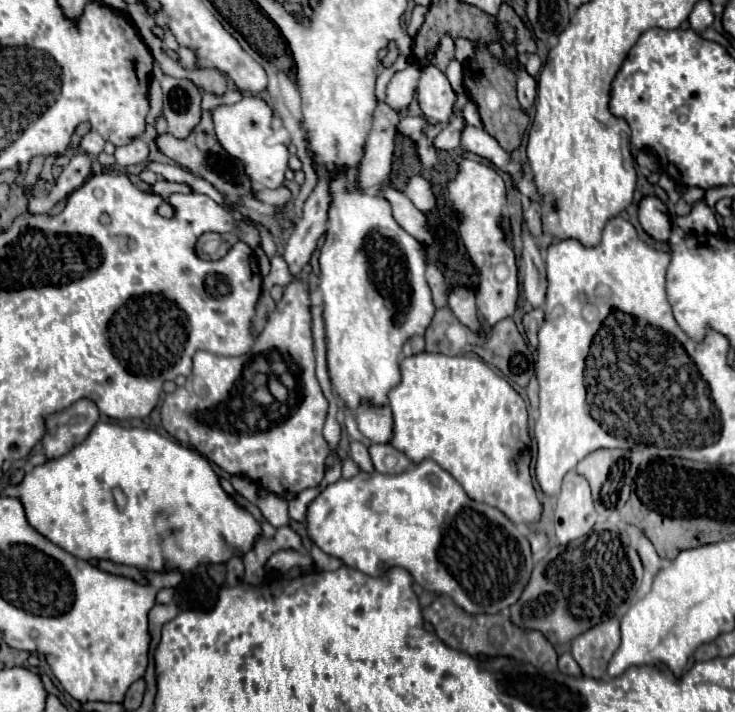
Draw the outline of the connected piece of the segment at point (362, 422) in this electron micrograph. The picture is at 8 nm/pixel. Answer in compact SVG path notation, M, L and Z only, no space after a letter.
M359 406L357 412L359 430L373 442L373 444L389 444L393 438L393 414L389 406Z

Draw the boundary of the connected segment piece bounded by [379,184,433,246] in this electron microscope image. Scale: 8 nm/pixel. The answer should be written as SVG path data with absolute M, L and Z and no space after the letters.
M383 184L379 186L381 188L381 196L389 200L391 208L393 208L393 218L397 220L397 224L407 230L415 240L419 240L421 244L431 244L433 242L433 236L429 232L429 226L427 226L427 220L425 220L425 214L421 210L417 210L413 206L413 202L399 190L395 190L393 186L389 184Z

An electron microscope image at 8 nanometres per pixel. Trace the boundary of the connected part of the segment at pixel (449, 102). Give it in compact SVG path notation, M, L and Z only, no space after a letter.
M427 66L421 70L417 100L424 117L431 123L446 123L449 121L453 104L457 100L455 90L451 88L447 76L435 68Z

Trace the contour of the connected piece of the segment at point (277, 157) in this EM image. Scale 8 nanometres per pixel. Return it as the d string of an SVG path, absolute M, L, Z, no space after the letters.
M245 96L237 104L231 106L217 106L213 110L213 122L215 122L215 134L221 142L221 146L233 156L239 158L245 164L245 172L251 178L252 186L267 186L267 188L279 188L285 180L287 170L287 146L273 144L269 138L273 136L271 130L271 108L259 98L259 96Z

